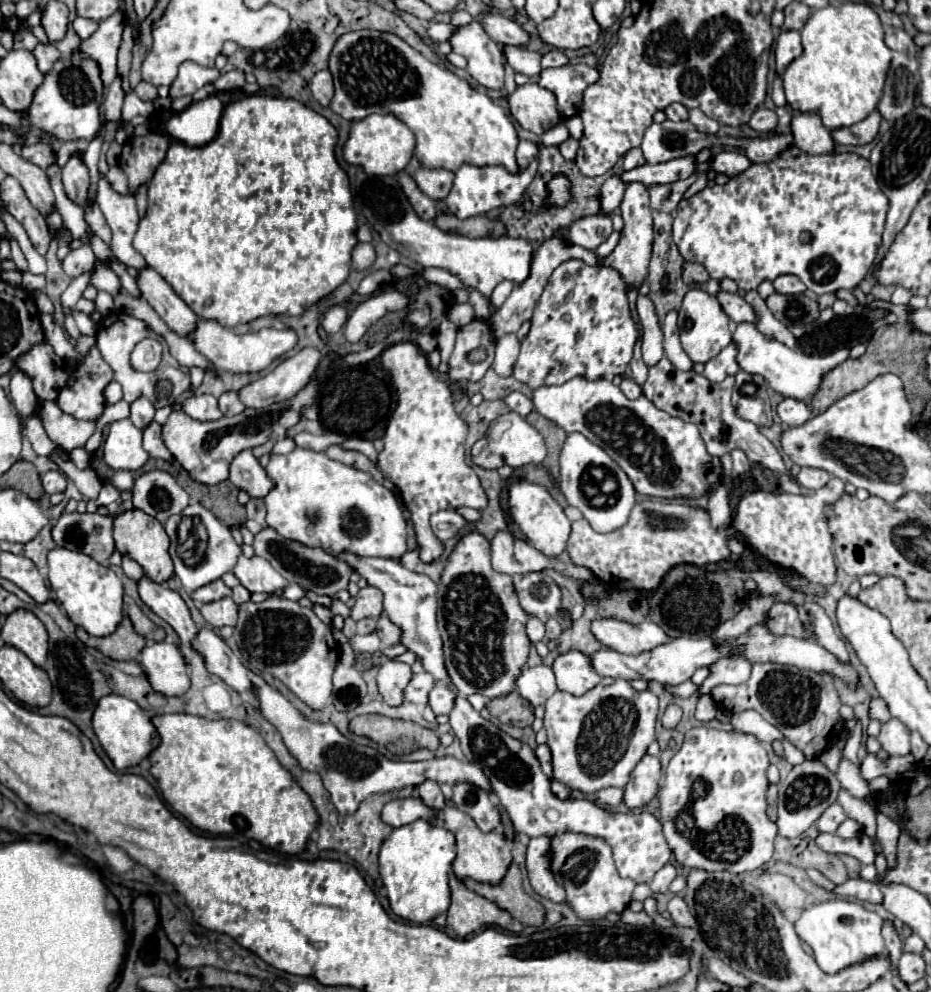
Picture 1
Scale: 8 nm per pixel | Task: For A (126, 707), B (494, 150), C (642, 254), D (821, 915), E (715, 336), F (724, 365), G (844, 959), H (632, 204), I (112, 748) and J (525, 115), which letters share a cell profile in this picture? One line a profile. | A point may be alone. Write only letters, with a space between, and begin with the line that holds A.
A I
B
C H
D G
E
F
J

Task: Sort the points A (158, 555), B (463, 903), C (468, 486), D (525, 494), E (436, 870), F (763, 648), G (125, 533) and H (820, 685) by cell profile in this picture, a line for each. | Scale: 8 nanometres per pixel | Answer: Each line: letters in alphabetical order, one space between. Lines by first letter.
A G
B
C
D
E
F
H

